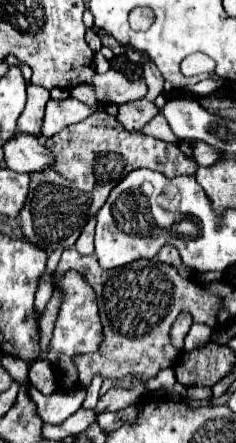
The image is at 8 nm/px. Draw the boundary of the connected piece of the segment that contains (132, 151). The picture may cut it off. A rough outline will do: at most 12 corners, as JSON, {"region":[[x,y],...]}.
{"region":[[103,109],[49,137],[19,217],[49,253],[133,169],[193,175],[177,145]]}

